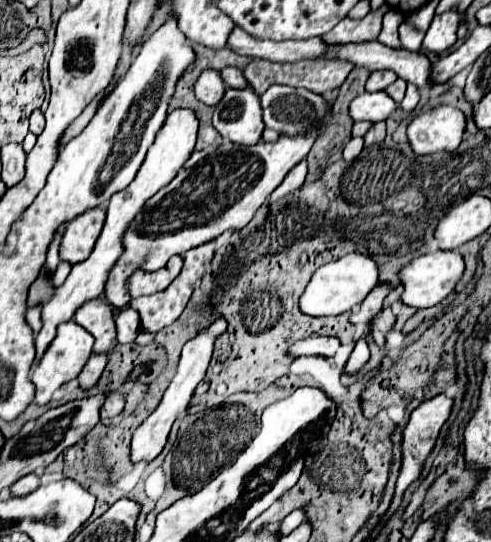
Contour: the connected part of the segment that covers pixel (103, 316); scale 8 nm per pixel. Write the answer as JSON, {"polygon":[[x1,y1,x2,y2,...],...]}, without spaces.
{"polygon":[[90,300,78,308,74,314,74,320,82,324,90,334,96,338,94,354,112,354,116,346,116,320,110,304,96,300]]}

